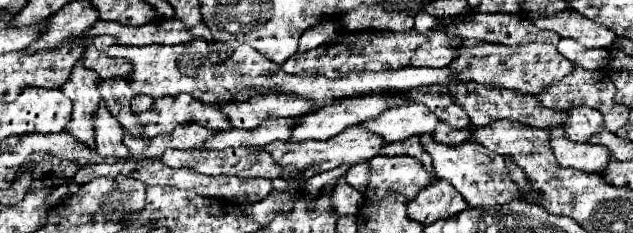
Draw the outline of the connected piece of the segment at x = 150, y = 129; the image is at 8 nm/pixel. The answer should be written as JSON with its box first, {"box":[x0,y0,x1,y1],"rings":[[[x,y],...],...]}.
{"box":[139,94,231,138],"rings":[[[181,94],[175,98],[157,98],[151,110],[139,114],[139,122],[145,128],[145,136],[153,138],[159,134],[169,134],[179,124],[197,122],[209,130],[229,130],[231,124],[223,116],[217,104],[199,104],[195,98]]]}

